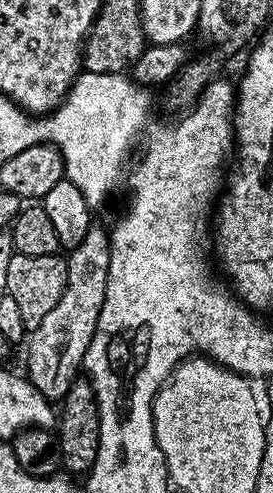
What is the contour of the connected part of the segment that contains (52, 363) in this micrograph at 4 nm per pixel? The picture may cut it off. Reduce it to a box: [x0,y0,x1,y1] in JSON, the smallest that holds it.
[26,224,110,400]

